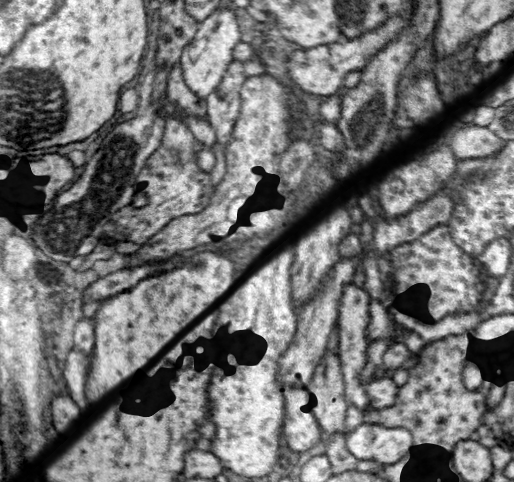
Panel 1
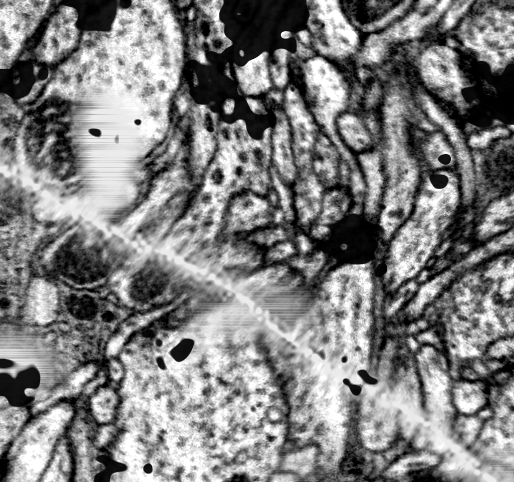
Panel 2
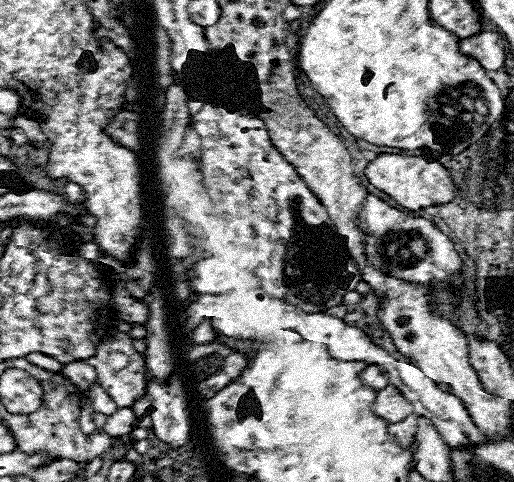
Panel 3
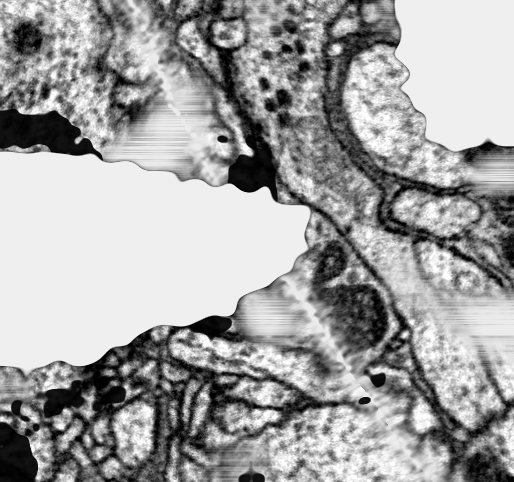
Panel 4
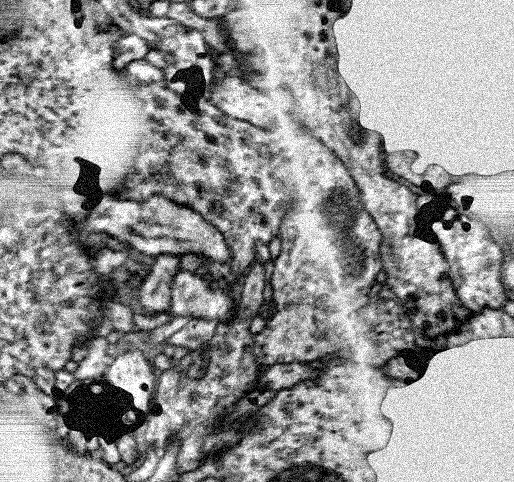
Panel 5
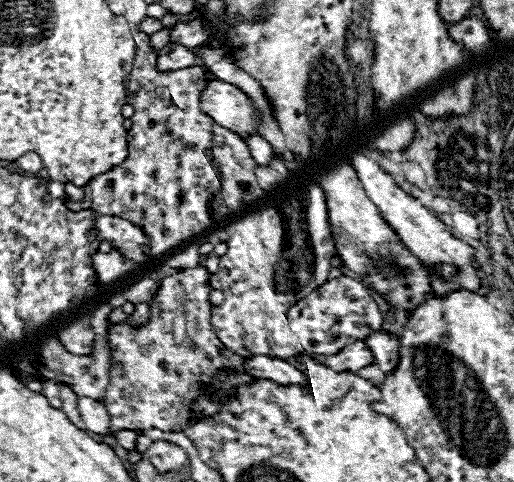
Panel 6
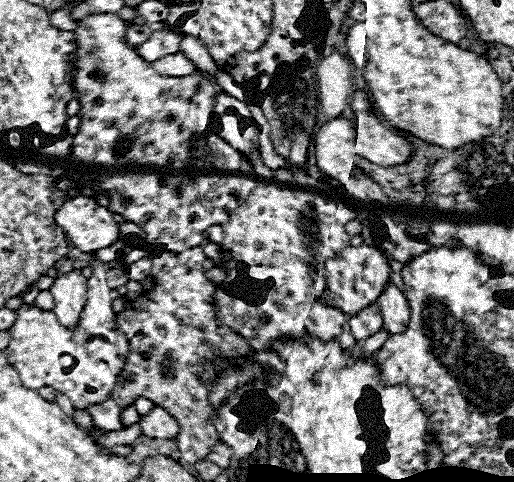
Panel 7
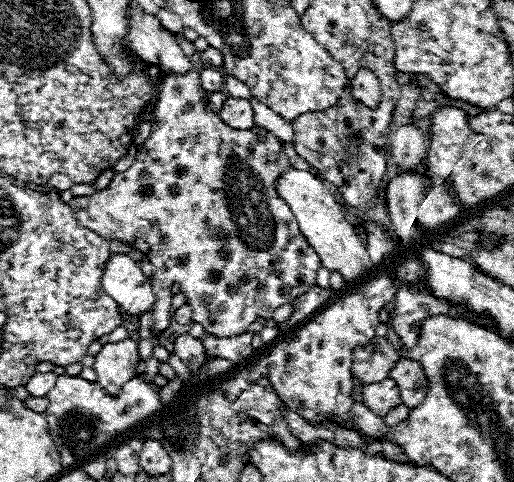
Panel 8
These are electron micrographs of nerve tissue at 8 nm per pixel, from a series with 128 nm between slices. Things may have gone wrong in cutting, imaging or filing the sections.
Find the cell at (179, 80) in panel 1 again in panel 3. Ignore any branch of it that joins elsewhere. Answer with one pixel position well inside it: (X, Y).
(274, 224)

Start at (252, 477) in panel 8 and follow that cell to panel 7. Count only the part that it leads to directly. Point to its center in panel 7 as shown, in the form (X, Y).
(221, 456)

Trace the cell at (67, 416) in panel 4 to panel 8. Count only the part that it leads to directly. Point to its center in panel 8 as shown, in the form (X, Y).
(40, 385)

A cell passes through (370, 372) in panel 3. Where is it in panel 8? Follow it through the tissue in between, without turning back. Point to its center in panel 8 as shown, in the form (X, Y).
(375, 362)

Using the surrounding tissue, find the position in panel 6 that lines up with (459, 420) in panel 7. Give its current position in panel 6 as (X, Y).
(452, 460)

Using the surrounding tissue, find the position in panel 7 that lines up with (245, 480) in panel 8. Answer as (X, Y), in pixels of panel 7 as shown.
(226, 454)

